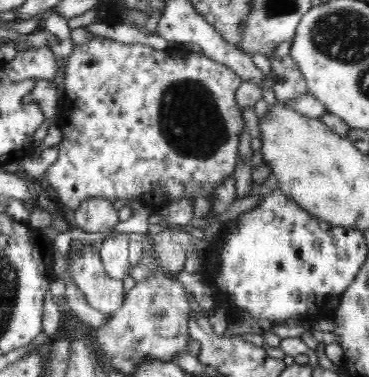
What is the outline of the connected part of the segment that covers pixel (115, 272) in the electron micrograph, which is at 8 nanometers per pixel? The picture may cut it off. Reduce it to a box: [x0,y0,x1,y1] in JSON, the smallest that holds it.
[98,234,133,281]

